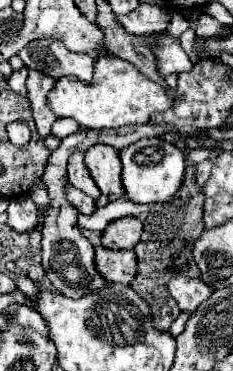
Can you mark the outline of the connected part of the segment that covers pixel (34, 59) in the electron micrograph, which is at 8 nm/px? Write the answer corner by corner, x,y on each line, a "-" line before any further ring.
33,40
17,56
27,68
47,72
47,76
55,80
61,76
75,76
87,82
93,76
93,58
85,54
73,54
55,40

